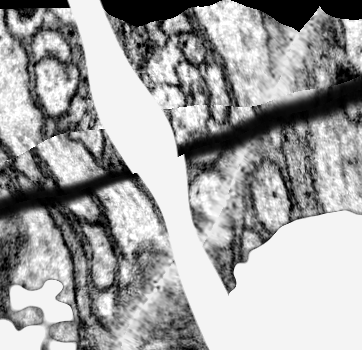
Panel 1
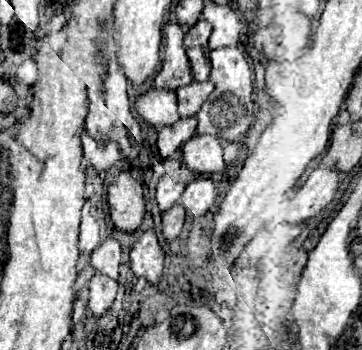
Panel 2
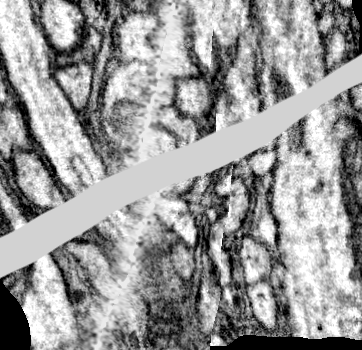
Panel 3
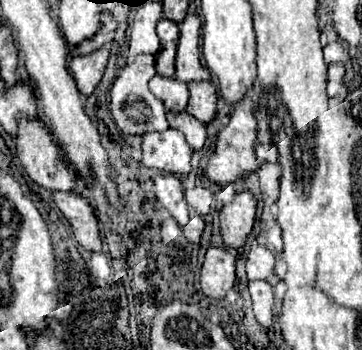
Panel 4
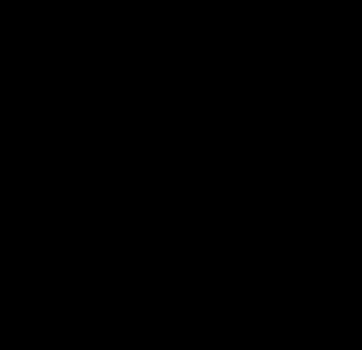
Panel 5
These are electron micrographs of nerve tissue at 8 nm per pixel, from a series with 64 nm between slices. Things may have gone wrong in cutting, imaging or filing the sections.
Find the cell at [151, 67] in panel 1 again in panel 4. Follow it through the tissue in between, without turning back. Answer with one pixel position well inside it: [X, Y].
[144, 40]

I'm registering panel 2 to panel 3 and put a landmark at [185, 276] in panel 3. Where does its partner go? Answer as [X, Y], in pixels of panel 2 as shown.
[174, 235]

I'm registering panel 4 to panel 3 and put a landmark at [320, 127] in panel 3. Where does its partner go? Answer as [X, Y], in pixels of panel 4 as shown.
[330, 134]

